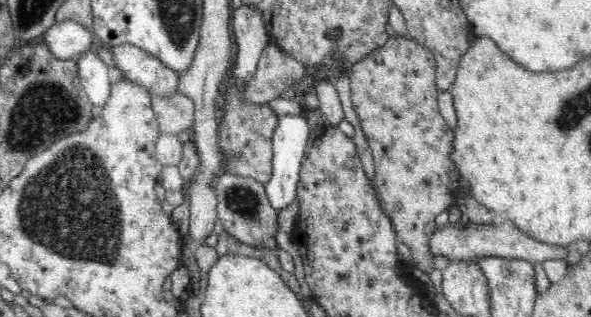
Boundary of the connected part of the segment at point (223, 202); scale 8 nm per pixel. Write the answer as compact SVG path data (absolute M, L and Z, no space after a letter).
M225 172L217 179L216 191L217 215L224 231L245 245L268 247L277 252L278 213L271 207L265 186L251 178Z

